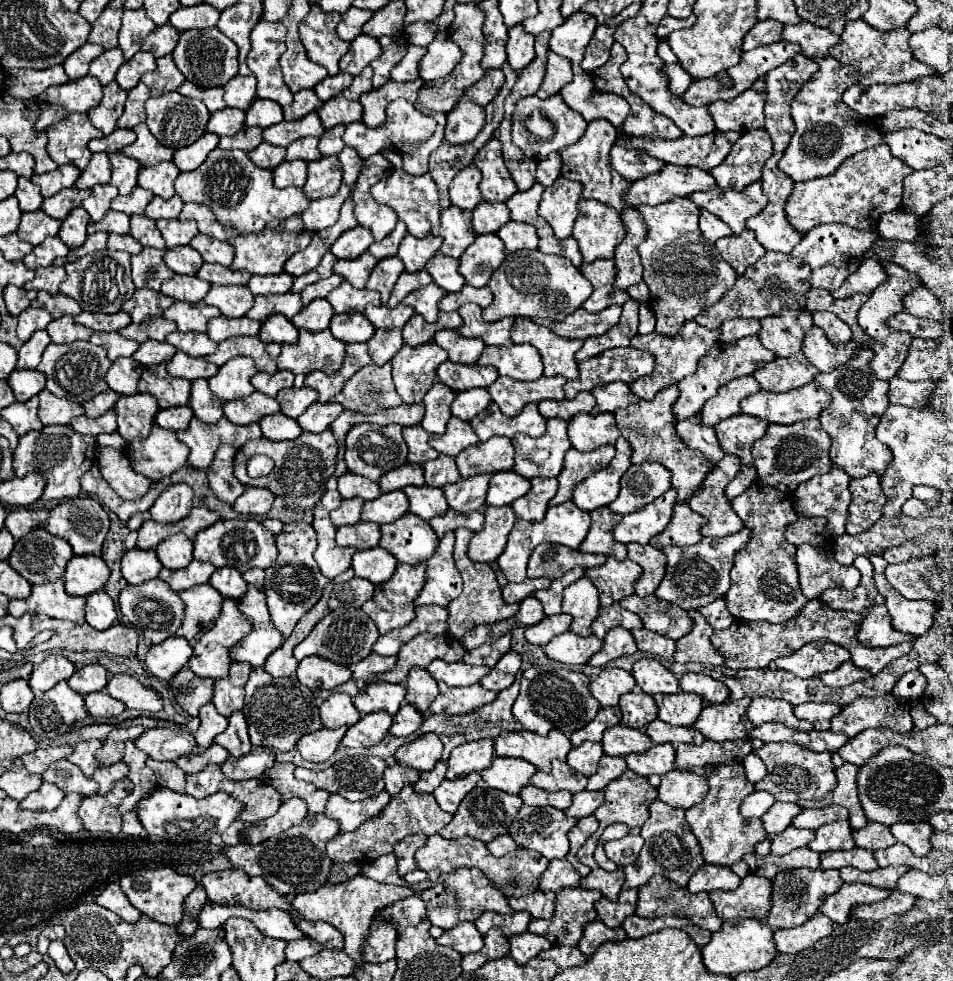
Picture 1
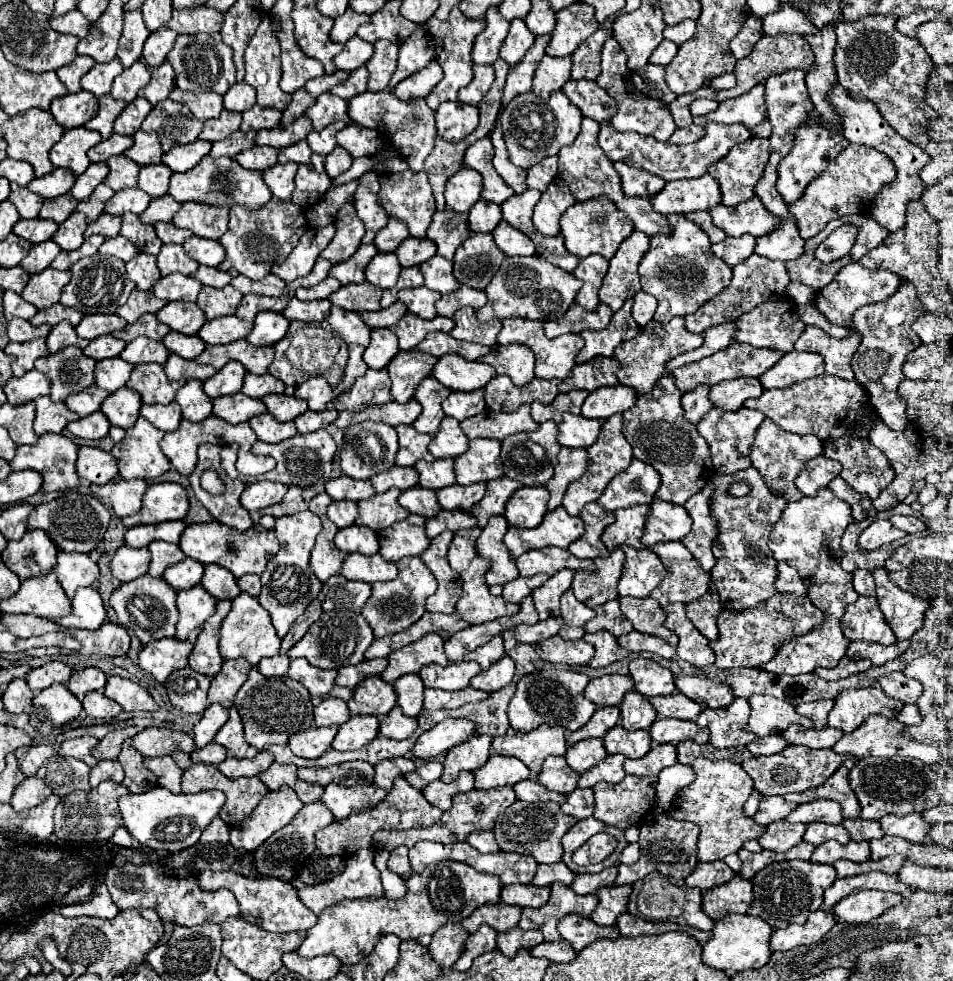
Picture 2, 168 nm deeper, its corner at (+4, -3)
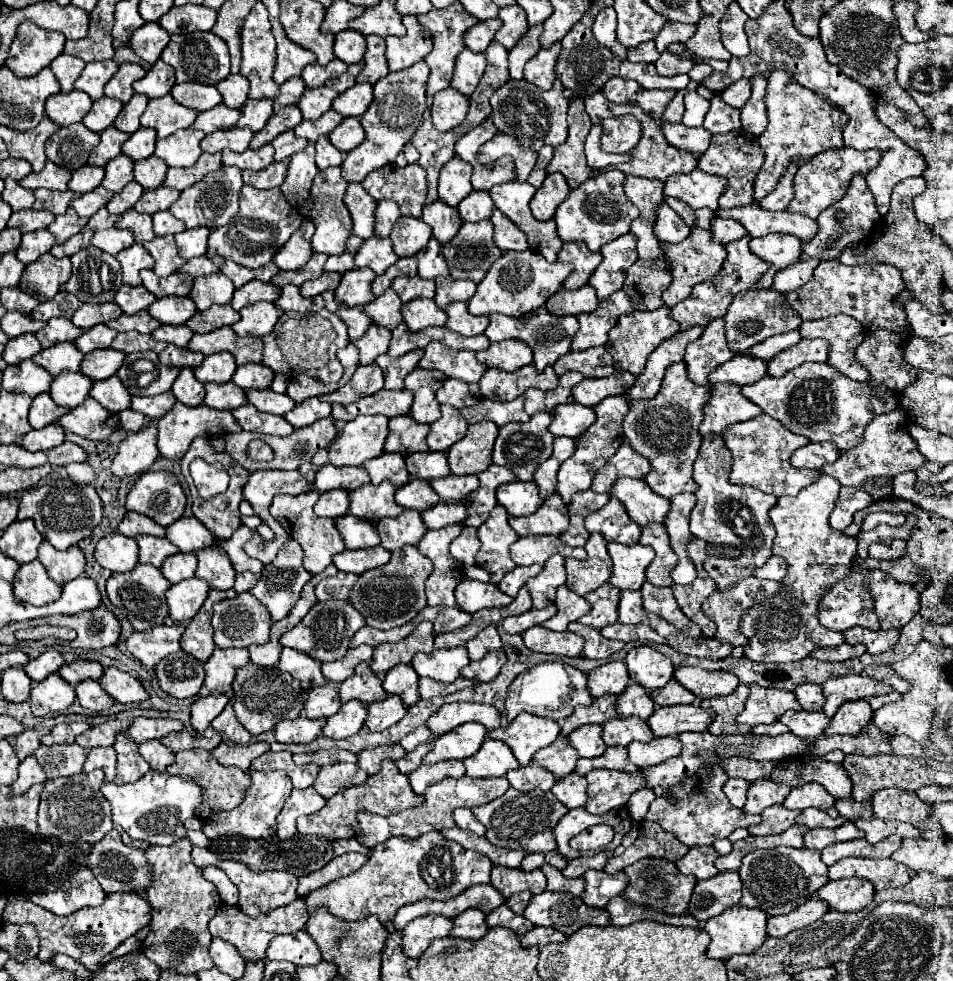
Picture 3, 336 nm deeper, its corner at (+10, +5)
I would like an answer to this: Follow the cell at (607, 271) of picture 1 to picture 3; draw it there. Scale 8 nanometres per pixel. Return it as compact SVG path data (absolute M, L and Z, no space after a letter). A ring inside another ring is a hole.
M569 242L569 244L563 244L563 248L559 252L559 260L571 262L575 268L573 274L565 280L563 288L565 290L579 290L589 282L591 274L601 264L603 256L601 256L601 252L591 252L585 242Z

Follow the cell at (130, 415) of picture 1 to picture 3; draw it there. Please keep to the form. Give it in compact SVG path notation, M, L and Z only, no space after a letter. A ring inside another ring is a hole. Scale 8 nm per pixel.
M113 376L109 380L95 382L89 396L95 398L101 406L105 406L113 414L131 408L131 394L123 388L123 384L117 376Z

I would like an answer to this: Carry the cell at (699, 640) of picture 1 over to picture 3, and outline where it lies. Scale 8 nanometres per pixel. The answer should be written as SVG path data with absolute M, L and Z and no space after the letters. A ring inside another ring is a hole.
M649 582L643 584L641 588L641 594L643 594L643 608L647 612L653 612L657 616L661 616L663 620L667 620L669 624L677 626L685 636L691 636L691 638L699 638L703 632L697 624L693 624L677 606L675 598L673 598L673 592L671 588L657 588Z

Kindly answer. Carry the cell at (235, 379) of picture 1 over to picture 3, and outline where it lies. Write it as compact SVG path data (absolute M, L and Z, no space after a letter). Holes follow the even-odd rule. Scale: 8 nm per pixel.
M215 352L209 354L203 364L195 370L195 378L203 384L215 382L215 384L225 384L231 380L237 364L233 360L231 352Z

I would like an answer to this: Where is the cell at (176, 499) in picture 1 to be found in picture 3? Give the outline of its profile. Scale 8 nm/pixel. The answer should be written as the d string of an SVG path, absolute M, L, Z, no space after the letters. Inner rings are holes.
M145 472L129 490L125 508L169 526L183 516L185 492L171 472Z

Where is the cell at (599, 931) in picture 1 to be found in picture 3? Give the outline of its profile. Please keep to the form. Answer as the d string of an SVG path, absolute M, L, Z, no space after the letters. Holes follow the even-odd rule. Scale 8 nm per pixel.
M543 892L529 900L523 916L535 926L549 926L571 936L583 926L607 926L609 912L599 908L589 908L581 898L557 892Z

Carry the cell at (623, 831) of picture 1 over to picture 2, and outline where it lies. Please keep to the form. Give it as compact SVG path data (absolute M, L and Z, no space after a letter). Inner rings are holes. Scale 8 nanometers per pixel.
M583 818L583 820L579 820L565 836L563 836L563 848L565 848L565 854L563 854L563 862L567 864L567 868L571 870L571 872L575 874L582 874L585 872L589 873L597 873L601 872L607 867L613 866L617 861L622 852L622 850L627 846L627 840L625 840L625 832L621 830L621 828L611 828L611 826L605 826L601 820L597 820L597 818ZM599 832L607 832L607 834L611 834L611 836L615 836L617 840L619 840L619 846L617 846L617 850L605 860L605 862L601 862L594 865L589 866L577 866L573 860L571 860L571 856L573 856L573 852L581 846L581 844L585 844L591 836L595 836L595 834L599 834Z

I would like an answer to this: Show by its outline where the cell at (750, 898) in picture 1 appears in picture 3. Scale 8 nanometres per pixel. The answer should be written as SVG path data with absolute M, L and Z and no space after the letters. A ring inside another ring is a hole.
M723 872L715 878L701 880L693 888L689 902L689 914L701 922L715 914L739 904L741 900L741 878L737 872Z

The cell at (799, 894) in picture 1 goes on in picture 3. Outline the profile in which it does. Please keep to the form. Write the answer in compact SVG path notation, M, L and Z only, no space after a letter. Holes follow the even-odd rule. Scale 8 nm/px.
M779 846L775 850L749 852L743 858L739 874L743 880L743 898L739 900L739 904L747 908L759 908L767 916L781 916L797 910L825 882L829 882L827 864L823 864L817 850L787 848L787 846Z

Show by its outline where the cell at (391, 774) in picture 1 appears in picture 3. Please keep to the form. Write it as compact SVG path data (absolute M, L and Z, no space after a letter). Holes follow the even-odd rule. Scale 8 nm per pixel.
M377 746L375 748L367 748L365 752L359 752L357 758L359 758L359 766L367 772L367 774L377 774L381 770L381 762L385 759L390 759L387 757L387 746Z

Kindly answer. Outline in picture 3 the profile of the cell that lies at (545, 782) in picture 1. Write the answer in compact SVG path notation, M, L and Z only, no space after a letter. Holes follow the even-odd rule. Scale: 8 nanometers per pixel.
M559 736L559 740L555 740L551 746L545 746L541 748L533 760L549 770L557 780L569 776L577 764L577 752L573 752L573 748L569 746L569 740L565 736Z

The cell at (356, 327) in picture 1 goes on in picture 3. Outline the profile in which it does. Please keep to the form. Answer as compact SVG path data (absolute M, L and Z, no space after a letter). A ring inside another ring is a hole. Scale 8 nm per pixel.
M323 292L321 294L323 300L325 300L325 308L333 314L337 314L349 328L349 340L357 340L365 334L365 330L371 326L371 320L369 316L361 310L361 306L343 306L343 304L337 304L335 298L333 298L333 292Z

